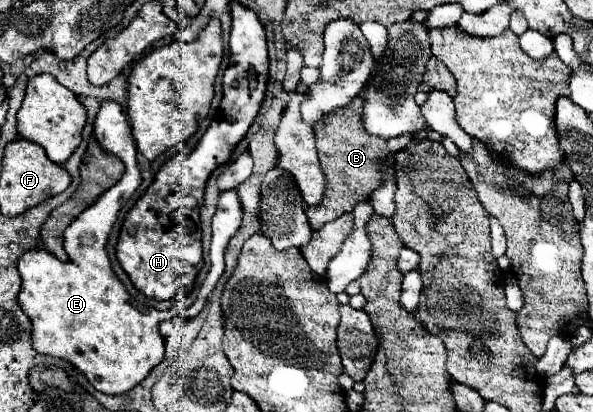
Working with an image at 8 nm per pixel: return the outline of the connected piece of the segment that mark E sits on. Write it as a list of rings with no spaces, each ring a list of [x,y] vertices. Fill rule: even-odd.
[[[103,102],[95,118],[95,138],[99,146],[117,154],[125,164],[121,180],[109,188],[93,206],[83,210],[65,230],[65,252],[69,262],[59,262],[43,248],[25,252],[19,260],[19,274],[23,278],[19,304],[33,322],[33,348],[39,354],[69,360],[85,374],[89,384],[103,394],[123,394],[143,382],[149,372],[163,360],[165,346],[159,334],[159,324],[171,318],[169,310],[149,310],[141,314],[127,298],[127,290],[113,274],[105,244],[117,220],[121,206],[133,196],[141,184],[137,166],[137,148],[131,140],[127,118],[117,102]],[[85,234],[93,236],[93,244],[81,244]]]

